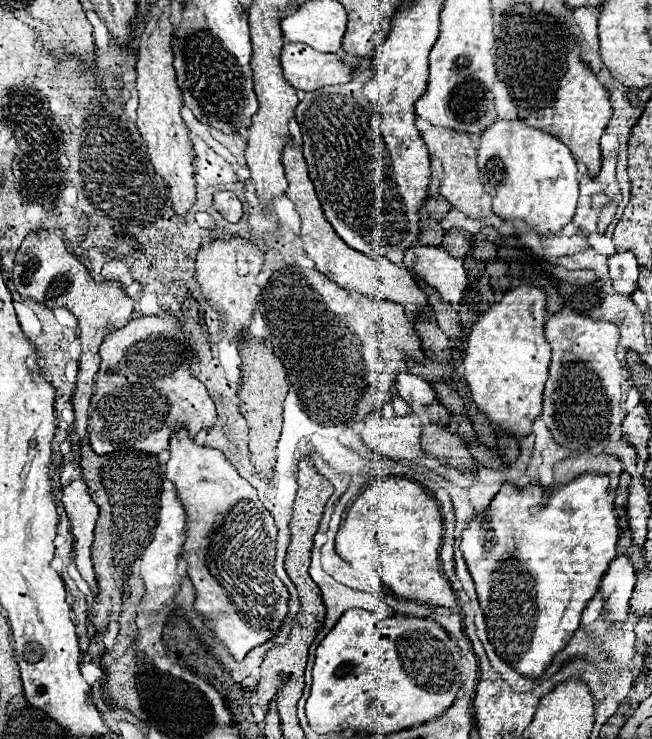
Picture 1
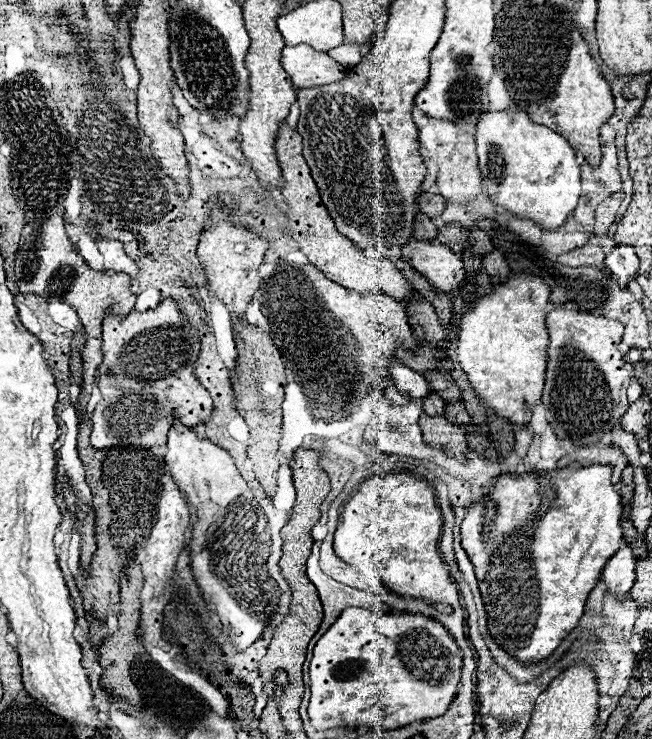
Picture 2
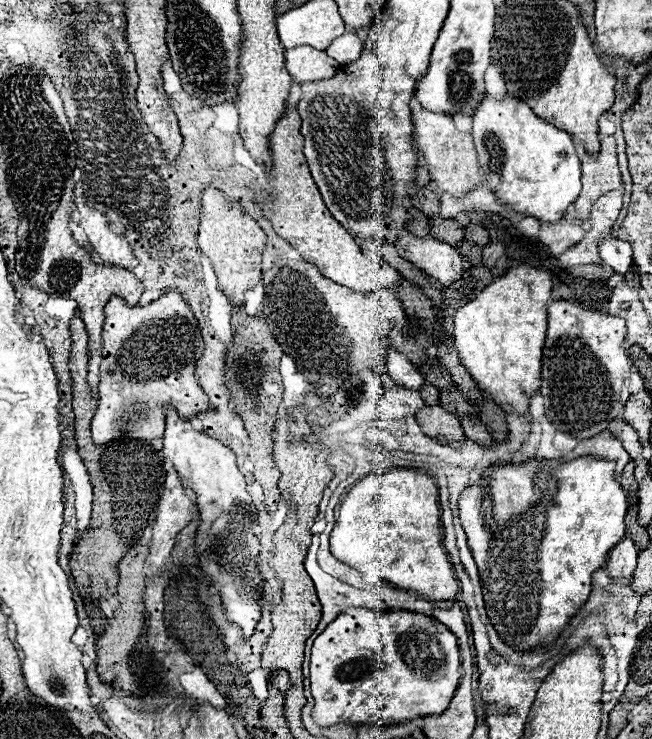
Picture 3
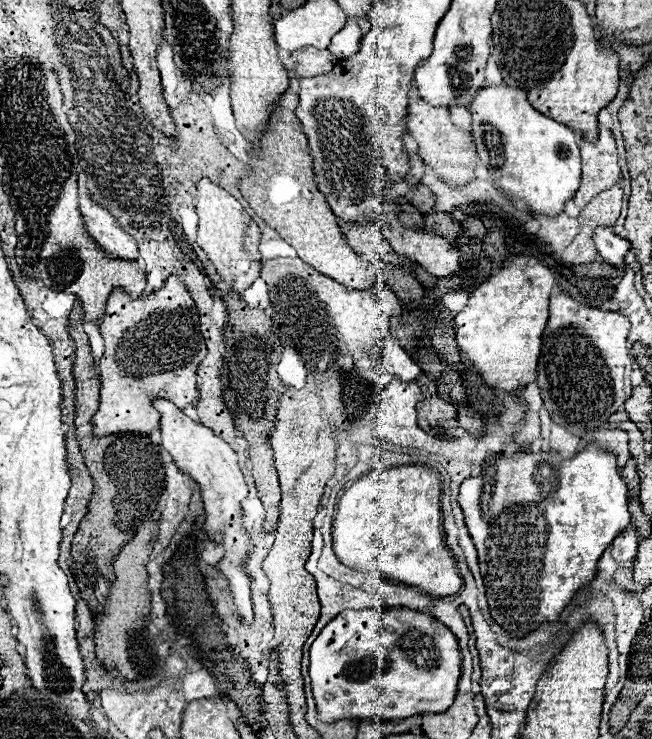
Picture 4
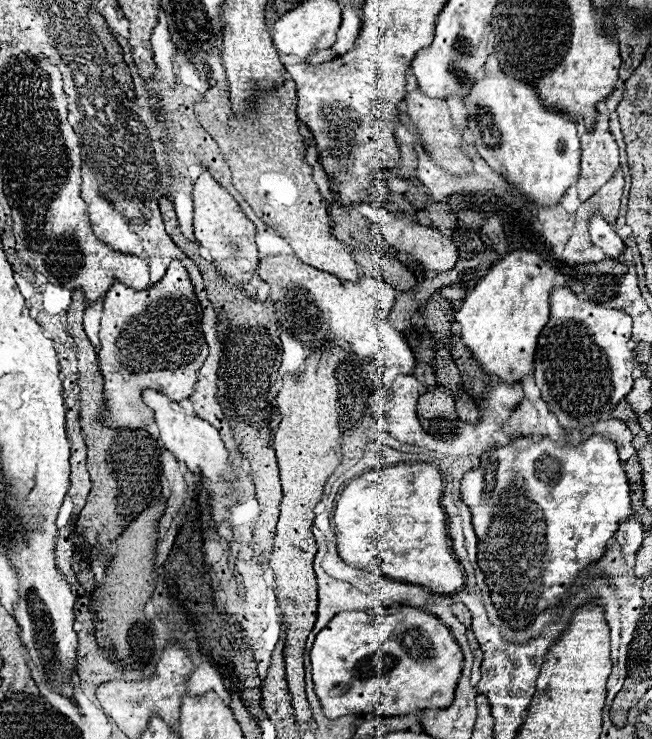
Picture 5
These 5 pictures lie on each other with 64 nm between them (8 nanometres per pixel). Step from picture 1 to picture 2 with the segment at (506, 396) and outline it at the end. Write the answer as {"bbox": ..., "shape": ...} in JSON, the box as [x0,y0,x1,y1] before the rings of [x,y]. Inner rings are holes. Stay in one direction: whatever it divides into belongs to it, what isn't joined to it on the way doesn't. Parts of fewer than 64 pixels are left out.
{"bbox":[458,272,550,426],"shape":[[[520,272],[500,286],[480,298],[474,308],[466,308],[458,322],[458,362],[462,370],[468,374],[472,388],[478,392],[480,400],[488,404],[498,416],[508,418],[510,422],[526,426],[532,416],[532,406],[542,396],[544,386],[544,364],[546,364],[546,348],[548,348],[548,332],[546,332],[546,304],[550,300],[550,286],[544,278]]]}

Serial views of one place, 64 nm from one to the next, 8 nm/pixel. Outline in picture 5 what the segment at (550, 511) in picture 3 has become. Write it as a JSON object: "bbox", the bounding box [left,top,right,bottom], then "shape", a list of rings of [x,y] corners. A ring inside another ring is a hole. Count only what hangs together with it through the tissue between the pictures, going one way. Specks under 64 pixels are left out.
{"bbox":[460,434,630,628],"shape":[[[592,434],[590,438],[586,438],[582,442],[576,442],[576,444],[572,444],[572,442],[556,444],[550,438],[542,438],[540,442],[534,442],[534,438],[530,438],[530,436],[514,436],[510,440],[510,444],[496,446],[496,448],[484,452],[482,458],[480,458],[480,466],[464,472],[460,482],[462,482],[462,486],[460,486],[462,500],[472,512],[472,524],[474,524],[474,530],[476,530],[476,536],[478,536],[478,566],[486,574],[486,584],[490,588],[494,606],[500,610],[500,616],[512,628],[528,626],[542,610],[546,610],[548,606],[558,604],[560,598],[570,588],[570,584],[574,582],[574,578],[578,576],[578,572],[582,568],[586,568],[588,564],[596,562],[604,554],[604,548],[606,548],[608,540],[618,530],[618,522],[626,520],[628,512],[630,512],[630,486],[628,486],[628,476],[624,472],[624,466],[622,466],[620,458],[618,458],[616,442],[610,440],[610,438],[604,438],[600,434]]]}

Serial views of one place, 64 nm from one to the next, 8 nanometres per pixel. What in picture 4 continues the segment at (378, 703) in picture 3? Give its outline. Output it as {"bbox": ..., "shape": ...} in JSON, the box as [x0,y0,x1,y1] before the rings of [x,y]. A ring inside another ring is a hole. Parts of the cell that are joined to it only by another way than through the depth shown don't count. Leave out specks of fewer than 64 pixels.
{"bbox":[310,608,462,722],"shape":[[[410,608],[344,610],[328,626],[322,628],[322,632],[312,642],[312,648],[310,648],[310,678],[312,678],[314,700],[318,706],[318,718],[322,722],[336,722],[342,718],[364,720],[364,718],[372,718],[372,716],[384,716],[386,720],[404,720],[404,716],[416,716],[416,714],[424,714],[424,712],[444,712],[444,708],[452,706],[452,700],[456,696],[456,688],[458,688],[458,680],[460,680],[460,664],[462,664],[462,654],[460,654],[456,636],[442,622],[438,622],[436,618],[432,618],[428,614],[422,614],[422,612],[416,612]]]}

